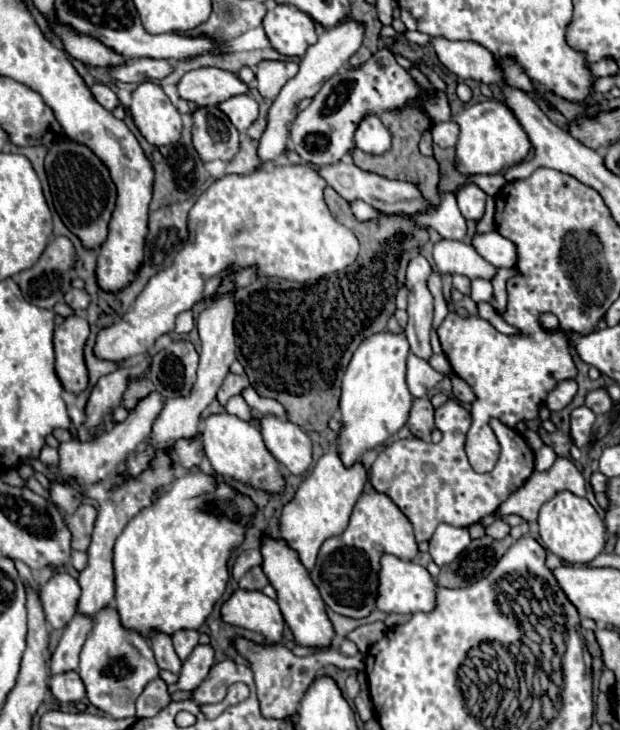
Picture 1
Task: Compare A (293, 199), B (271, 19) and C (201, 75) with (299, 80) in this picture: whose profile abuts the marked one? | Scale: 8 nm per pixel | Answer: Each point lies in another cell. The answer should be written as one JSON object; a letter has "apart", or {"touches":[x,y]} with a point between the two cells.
{"A":{"touches":[270,163]},"B":{"touches":[310,45]},"C":"apart"}

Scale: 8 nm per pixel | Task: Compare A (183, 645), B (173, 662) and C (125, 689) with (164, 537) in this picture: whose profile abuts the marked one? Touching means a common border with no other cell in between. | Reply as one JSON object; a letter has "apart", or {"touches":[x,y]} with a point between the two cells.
{"A":{"touches":[185,628]},"B":{"touches":[160,632]},"C":{"touches":[128,628]}}

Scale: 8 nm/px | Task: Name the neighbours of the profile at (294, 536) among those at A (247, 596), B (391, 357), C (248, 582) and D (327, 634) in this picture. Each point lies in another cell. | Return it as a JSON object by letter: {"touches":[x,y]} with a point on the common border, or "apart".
{"A":"apart","B":{"touches":[341,458]},"C":"apart","D":{"touches":[296,553]}}

